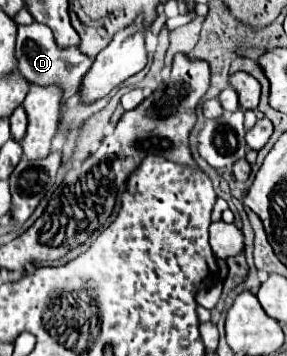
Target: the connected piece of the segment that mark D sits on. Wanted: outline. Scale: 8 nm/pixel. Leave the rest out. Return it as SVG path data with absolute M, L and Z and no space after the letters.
M43 24L19 26L17 32L17 70L31 84L59 84L63 88L63 104L81 88L81 80L91 68L91 58L81 54L77 48L57 48L51 28Z

